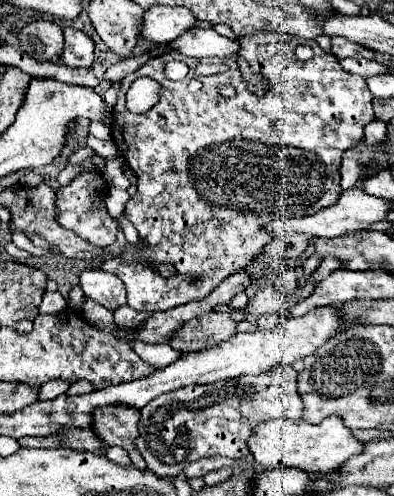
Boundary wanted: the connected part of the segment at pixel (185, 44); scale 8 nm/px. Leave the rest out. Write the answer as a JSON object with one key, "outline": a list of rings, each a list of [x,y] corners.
{"outline":[[[200,29],[188,31],[178,39],[178,43],[170,43],[170,49],[186,55],[186,57],[196,57],[196,59],[206,59],[206,57],[234,57],[242,59],[238,55],[240,43],[226,39],[218,35],[214,29]]]}

